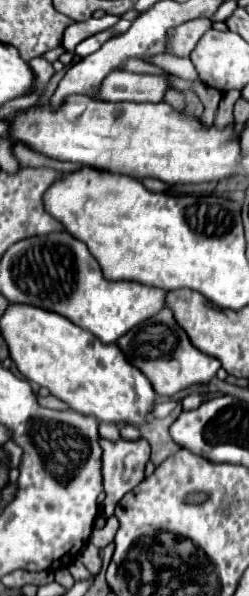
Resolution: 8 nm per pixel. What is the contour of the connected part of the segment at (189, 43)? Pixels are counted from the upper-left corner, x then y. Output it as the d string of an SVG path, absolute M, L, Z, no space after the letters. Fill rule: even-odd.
M195 18L195 20L181 24L181 28L177 28L177 32L173 32L173 52L191 54L191 50L195 48L195 44L203 36L203 32L211 30L211 26L213 26L213 22L209 18Z

